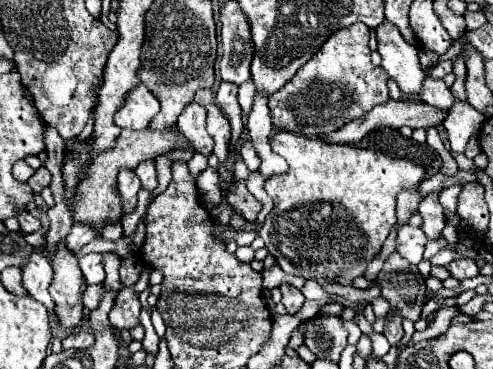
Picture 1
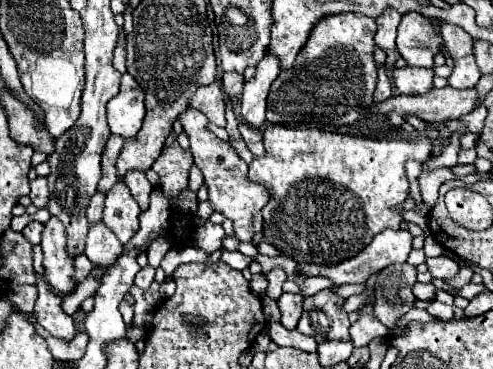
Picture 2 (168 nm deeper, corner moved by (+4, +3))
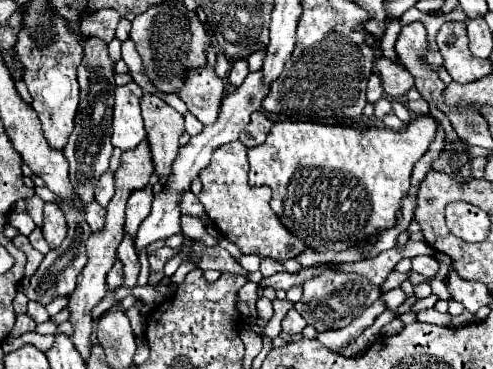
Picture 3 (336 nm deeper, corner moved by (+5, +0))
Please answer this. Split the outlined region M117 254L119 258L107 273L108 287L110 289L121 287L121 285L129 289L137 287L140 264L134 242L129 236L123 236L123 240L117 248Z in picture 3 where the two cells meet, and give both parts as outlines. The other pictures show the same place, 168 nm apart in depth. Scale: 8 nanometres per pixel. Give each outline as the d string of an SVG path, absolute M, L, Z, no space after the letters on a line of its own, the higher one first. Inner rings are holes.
M123 236L123 240L117 248L118 259L123 263L123 287L131 289L138 286L139 259L134 242L129 236Z
M117 259L107 273L106 283L110 289L121 287L123 284L123 263Z

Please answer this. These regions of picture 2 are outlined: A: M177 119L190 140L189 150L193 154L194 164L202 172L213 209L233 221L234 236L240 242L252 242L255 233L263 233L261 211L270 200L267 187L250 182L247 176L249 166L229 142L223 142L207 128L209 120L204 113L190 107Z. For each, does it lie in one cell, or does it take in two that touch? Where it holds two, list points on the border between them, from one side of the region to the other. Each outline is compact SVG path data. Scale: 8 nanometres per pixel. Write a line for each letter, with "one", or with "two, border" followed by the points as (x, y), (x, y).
A: one

